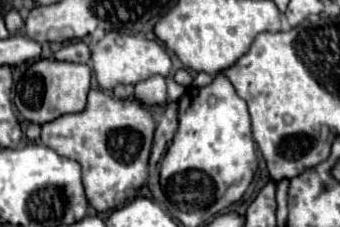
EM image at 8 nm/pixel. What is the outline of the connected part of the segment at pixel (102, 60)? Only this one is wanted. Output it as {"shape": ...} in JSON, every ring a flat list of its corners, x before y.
{"shape":[[116,31,106,33,106,37,100,39,96,45,92,45,90,51,92,51,92,71,102,89,114,89,120,83,136,85,138,81,152,75,168,77,170,67,172,67,168,53,156,41,148,41,144,37,116,33]]}

